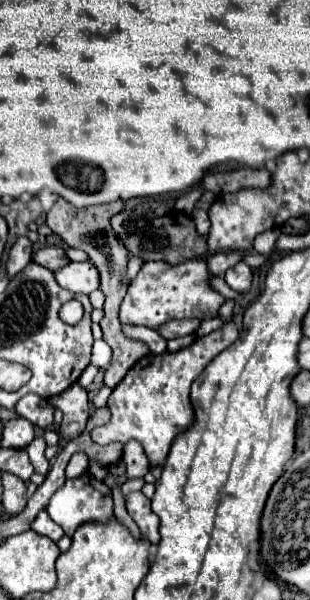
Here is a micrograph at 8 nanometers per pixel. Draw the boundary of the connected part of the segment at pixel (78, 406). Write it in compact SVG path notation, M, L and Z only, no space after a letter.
M73 384L65 392L47 398L47 402L63 412L63 424L59 432L61 436L79 436L85 430L89 418L89 400L85 388Z

